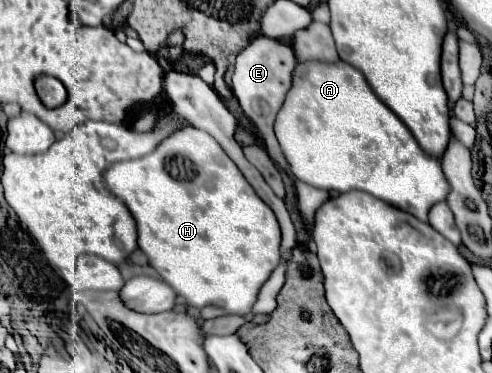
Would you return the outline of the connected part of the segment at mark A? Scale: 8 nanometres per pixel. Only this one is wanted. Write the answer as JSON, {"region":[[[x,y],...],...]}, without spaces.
{"region":[[[299,63],[293,71],[293,85],[287,99],[277,113],[275,135],[291,173],[299,181],[313,187],[339,193],[361,189],[415,215],[421,221],[427,221],[429,209],[435,203],[445,201],[445,195],[449,193],[449,181],[441,171],[441,159],[433,159],[421,151],[405,123],[389,111],[389,107],[371,91],[361,71],[349,63]]]}

